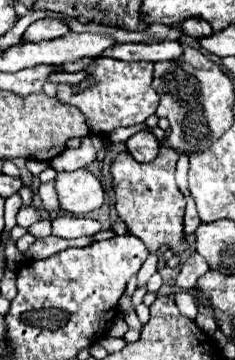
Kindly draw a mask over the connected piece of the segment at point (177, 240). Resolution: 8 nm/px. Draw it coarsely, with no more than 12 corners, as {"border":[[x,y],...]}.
{"border":[[178,153],[112,163],[116,211],[156,253],[186,255]]}

